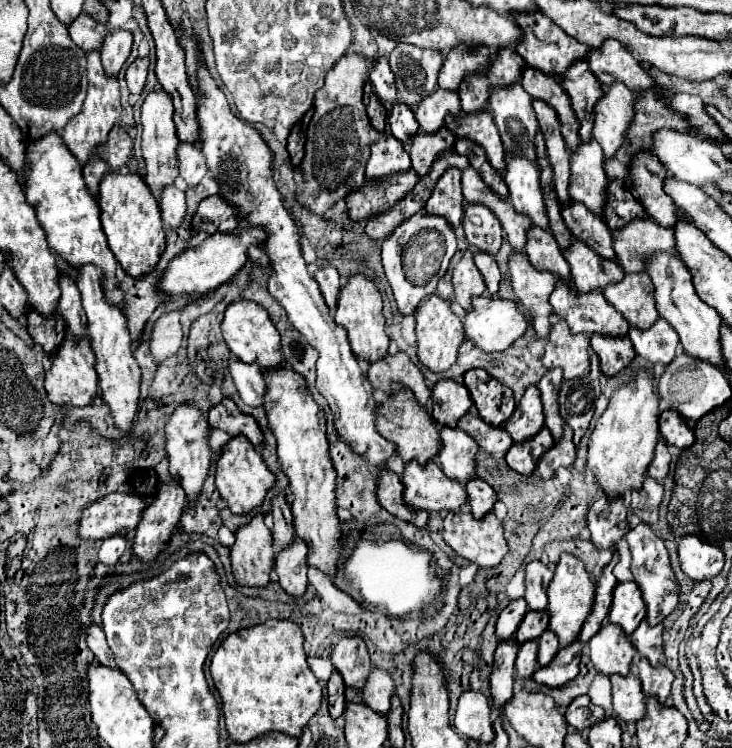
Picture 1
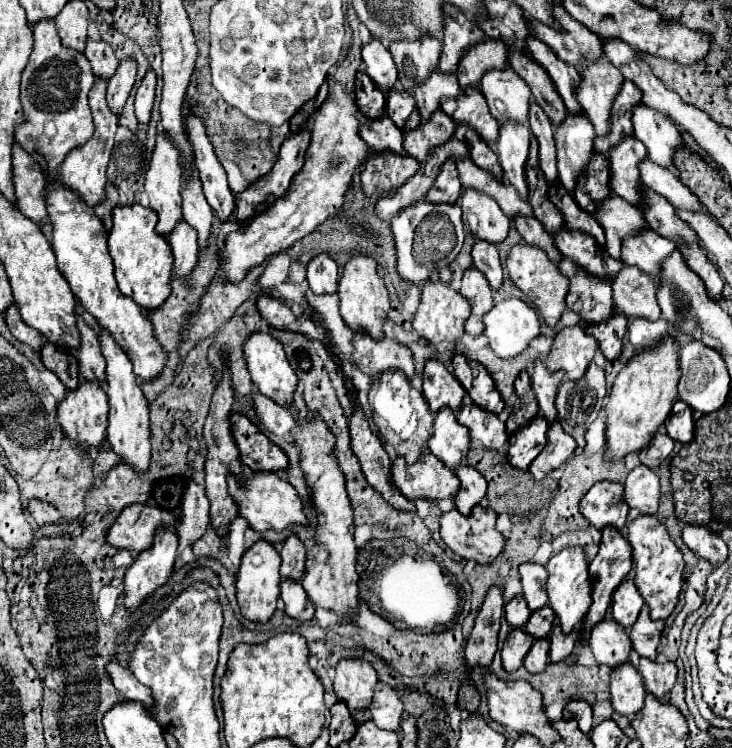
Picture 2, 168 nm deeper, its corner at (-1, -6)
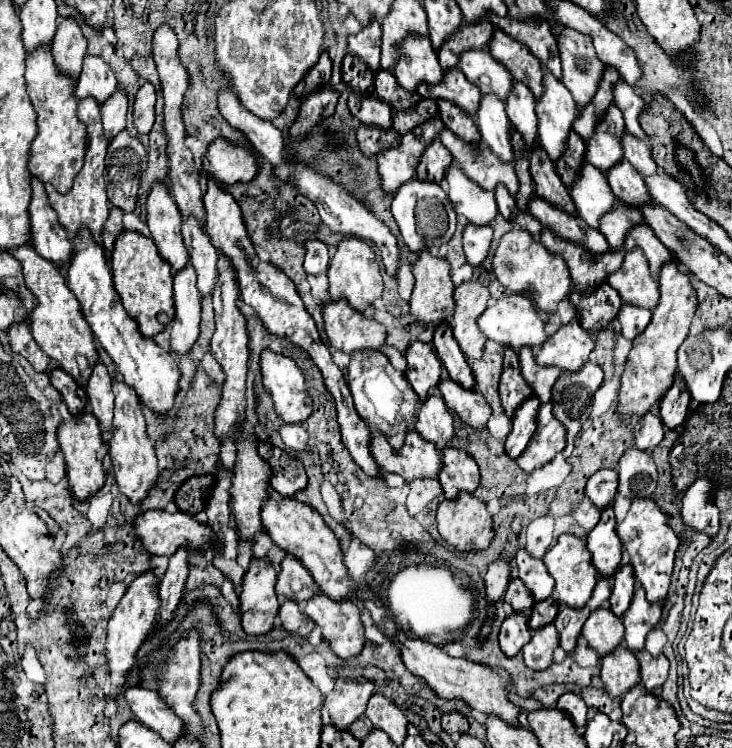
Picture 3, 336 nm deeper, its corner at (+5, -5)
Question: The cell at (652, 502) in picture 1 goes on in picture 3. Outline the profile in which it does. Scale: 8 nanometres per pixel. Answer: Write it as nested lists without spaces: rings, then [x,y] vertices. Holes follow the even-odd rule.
[[[629,448],[619,462],[619,494],[635,500],[649,498],[657,484],[657,468],[647,452]]]

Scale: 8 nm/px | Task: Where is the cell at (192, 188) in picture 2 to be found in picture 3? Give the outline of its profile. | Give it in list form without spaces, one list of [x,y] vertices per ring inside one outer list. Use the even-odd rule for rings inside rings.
[[[195,216],[183,218],[183,240],[187,246],[187,252],[191,256],[191,262],[197,270],[197,288],[201,296],[213,292],[215,280],[217,280],[217,250],[201,230],[201,224]]]

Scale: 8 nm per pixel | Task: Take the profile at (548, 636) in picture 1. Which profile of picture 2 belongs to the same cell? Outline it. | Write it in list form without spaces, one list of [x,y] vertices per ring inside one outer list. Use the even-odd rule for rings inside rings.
[[[555,623],[555,627],[553,627],[553,631],[551,631],[549,639],[551,639],[549,659],[551,659],[553,663],[563,661],[563,659],[567,659],[567,657],[573,653],[575,645],[579,643],[579,627],[577,627],[577,629],[573,629],[571,633],[563,633],[561,625],[559,625],[559,623]]]

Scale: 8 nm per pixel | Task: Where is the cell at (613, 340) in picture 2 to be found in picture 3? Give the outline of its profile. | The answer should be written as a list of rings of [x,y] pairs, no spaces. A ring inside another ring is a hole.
[[[601,284],[601,290],[593,290],[589,298],[581,298],[581,294],[571,294],[571,304],[579,314],[581,326],[589,332],[609,326],[621,310],[619,294],[607,284]]]

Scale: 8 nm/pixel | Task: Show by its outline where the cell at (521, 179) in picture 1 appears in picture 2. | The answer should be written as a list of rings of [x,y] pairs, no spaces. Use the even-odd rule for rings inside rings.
[[[507,121],[499,125],[499,137],[495,141],[495,151],[503,167],[503,173],[523,199],[527,199],[529,191],[525,183],[525,161],[529,155],[529,139],[531,139],[529,127],[515,121]]]

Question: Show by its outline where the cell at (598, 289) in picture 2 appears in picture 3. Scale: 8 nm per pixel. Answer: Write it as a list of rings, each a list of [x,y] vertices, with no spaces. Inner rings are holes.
[[[543,228],[541,232],[541,242],[551,254],[557,254],[565,260],[571,272],[573,288],[577,292],[589,292],[593,288],[599,288],[609,278],[609,274],[613,274],[613,270],[621,268],[625,256],[625,252],[621,250],[621,252],[603,254],[601,258],[593,258],[593,254],[585,252],[583,246],[573,246],[573,242],[565,242],[557,238],[547,228]]]

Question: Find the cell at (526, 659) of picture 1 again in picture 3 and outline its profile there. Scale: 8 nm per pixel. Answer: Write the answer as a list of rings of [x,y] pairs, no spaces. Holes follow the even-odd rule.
[[[553,624],[533,632],[533,638],[527,646],[523,646],[521,654],[525,666],[531,670],[545,670],[553,662],[553,650],[557,648],[557,630]]]

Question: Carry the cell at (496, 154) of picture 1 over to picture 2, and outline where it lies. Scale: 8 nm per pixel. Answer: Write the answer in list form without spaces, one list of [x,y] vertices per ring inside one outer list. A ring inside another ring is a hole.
[[[471,87],[471,91],[461,91],[459,99],[443,99],[441,109],[449,117],[453,117],[455,123],[471,125],[489,145],[497,141],[499,123],[491,117],[479,87]]]

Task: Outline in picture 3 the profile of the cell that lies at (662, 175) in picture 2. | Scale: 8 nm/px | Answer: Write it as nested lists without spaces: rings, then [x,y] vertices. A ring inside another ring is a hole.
[[[625,134],[623,138],[623,150],[625,150],[625,160],[631,162],[631,166],[641,174],[641,176],[653,176],[657,172],[655,160],[651,156],[651,148],[647,142],[641,142],[633,138],[631,134]]]

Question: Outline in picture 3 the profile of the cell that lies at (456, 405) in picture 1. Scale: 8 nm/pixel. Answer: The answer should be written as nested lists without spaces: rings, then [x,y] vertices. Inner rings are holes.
[[[423,342],[409,344],[405,358],[407,358],[405,376],[413,386],[413,390],[419,394],[421,402],[425,402],[431,390],[437,388],[441,382],[441,360],[435,348]]]

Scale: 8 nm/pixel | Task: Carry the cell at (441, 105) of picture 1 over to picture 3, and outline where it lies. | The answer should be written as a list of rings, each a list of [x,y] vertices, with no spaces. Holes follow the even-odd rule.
[[[413,36],[401,44],[401,62],[397,62],[395,78],[407,92],[417,92],[417,86],[423,82],[439,84],[443,80],[437,52],[429,46],[427,38]]]

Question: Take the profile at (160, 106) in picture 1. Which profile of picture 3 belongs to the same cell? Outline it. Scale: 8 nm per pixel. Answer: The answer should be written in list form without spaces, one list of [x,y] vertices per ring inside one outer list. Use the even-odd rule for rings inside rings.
[[[163,182],[153,184],[147,194],[147,226],[159,254],[171,264],[173,270],[181,270],[189,260],[181,238],[181,220],[183,216],[173,202],[169,188]]]

